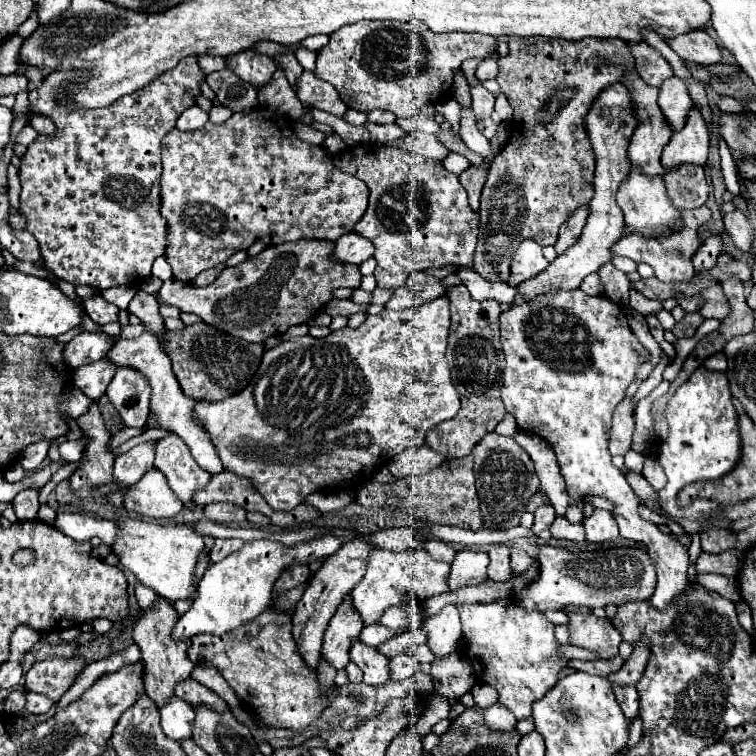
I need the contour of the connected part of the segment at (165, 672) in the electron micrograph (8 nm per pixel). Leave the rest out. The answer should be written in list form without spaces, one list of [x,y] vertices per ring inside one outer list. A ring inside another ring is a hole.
[[[160,598],[158,604],[152,610],[148,610],[134,626],[134,642],[142,650],[142,662],[144,662],[144,668],[146,668],[146,674],[144,674],[146,696],[152,702],[156,702],[158,708],[162,708],[164,704],[168,704],[174,698],[174,688],[180,682],[188,680],[192,670],[194,670],[194,662],[190,662],[190,658],[188,658],[190,640],[174,642],[170,638],[170,630],[174,628],[176,620],[178,620],[178,614],[172,608],[172,604]]]

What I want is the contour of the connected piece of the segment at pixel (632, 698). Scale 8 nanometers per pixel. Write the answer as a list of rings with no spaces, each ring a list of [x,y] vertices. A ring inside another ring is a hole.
[[[612,684],[614,688],[614,694],[616,694],[616,700],[618,704],[622,706],[622,712],[632,720],[636,714],[638,714],[638,690],[636,686],[618,686],[618,684]]]

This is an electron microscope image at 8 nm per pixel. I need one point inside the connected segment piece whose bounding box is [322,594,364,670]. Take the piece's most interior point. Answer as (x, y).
(345, 626)

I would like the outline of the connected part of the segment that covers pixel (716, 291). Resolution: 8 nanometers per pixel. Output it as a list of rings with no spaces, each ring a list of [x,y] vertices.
[[[718,282],[710,284],[708,288],[704,288],[704,290],[700,292],[700,296],[702,296],[702,300],[704,300],[704,306],[700,308],[700,312],[702,312],[704,318],[722,320],[722,318],[728,316],[730,304],[728,304],[728,300],[726,300],[726,296],[724,296],[724,292],[722,292],[722,286],[720,286]]]

